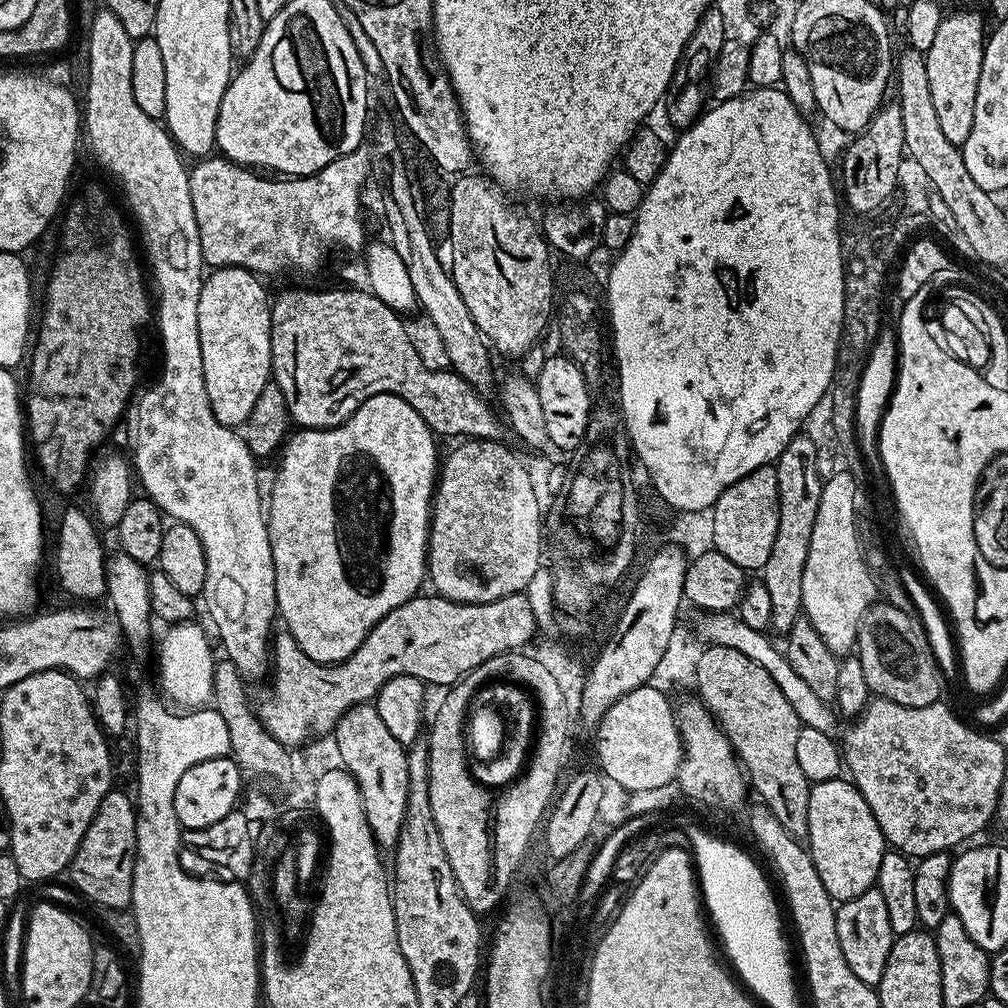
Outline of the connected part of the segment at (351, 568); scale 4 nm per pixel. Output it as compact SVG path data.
M387 392L386 394L374 394L346 421L337 428L306 428L296 430L287 437L283 445L284 457L280 460L280 469L276 472L276 481L272 484L272 501L266 504L266 519L268 521L268 533L270 534L270 546L274 558L274 578L276 579L276 607L279 619L284 619L283 627L302 646L304 653L314 658L320 664L340 664L346 658L362 646L366 634L370 634L372 627L383 616L390 614L402 602L406 602L411 596L417 595L420 588L426 584L428 570L428 530L432 518L432 501L434 489L438 483L438 456L436 460L437 437L426 426L422 414L410 406L402 398Z

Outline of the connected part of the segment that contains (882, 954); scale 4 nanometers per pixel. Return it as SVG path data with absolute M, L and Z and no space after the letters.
M873 886L858 894L858 898L843 901L836 909L836 916L839 945L846 962L862 982L871 986L879 985L894 939L890 913L886 911L886 898L882 898L880 889Z

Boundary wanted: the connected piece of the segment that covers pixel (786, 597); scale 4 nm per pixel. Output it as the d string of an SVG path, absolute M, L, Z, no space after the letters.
M798 434L774 461L778 474L778 534L770 546L770 558L762 569L762 582L770 594L772 628L786 634L802 616L802 570L806 554L810 554L810 534L814 534L814 518L818 518L818 502L822 498L822 475L816 469L816 444L805 434Z

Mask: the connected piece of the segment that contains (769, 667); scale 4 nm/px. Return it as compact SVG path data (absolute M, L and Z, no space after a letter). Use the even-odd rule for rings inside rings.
M711 613L708 620L710 620L710 633L707 634L705 641L709 645L730 646L732 649L738 650L739 653L746 654L751 661L762 666L774 679L774 682L777 682L778 688L782 690L782 694L785 695L790 706L794 707L794 712L798 714L801 725L819 730L832 739L839 737L840 725L838 726L834 716L835 711L825 701L818 698L814 690L810 689L810 686L807 686L806 682L795 673L783 651L770 642L770 636L767 633L754 630L733 613Z

